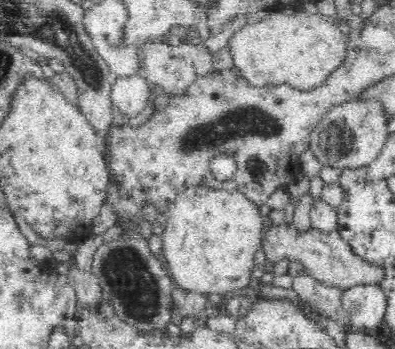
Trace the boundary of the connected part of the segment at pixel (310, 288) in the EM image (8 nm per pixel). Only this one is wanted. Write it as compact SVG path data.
M299 274L293 277L290 295L301 301L302 310L309 308L315 312L316 316L330 317L335 324L348 328L349 317L340 306L341 292L341 289L328 287L309 275Z

